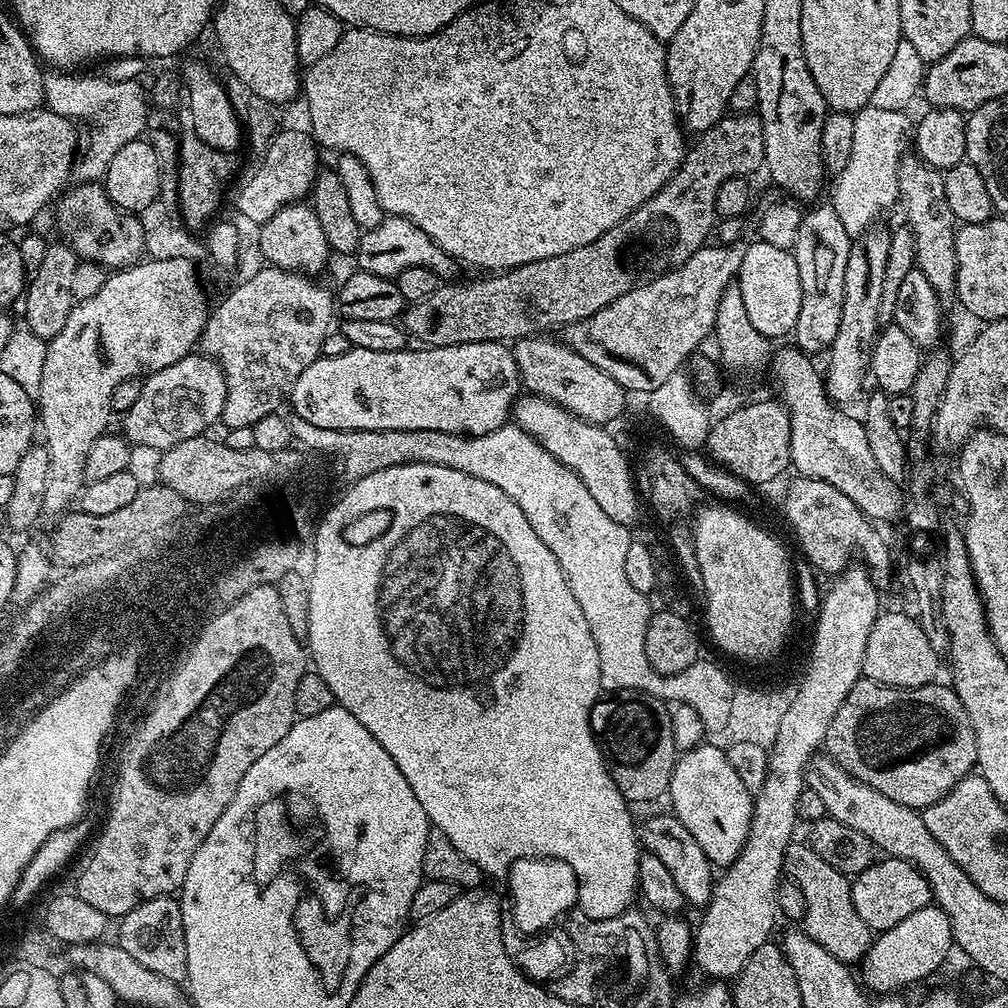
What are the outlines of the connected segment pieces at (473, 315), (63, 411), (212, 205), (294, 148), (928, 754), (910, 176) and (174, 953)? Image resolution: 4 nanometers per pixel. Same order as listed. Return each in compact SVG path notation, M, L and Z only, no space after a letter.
M738 112L735 114L726 114L714 126L710 126L710 130L699 133L695 137L696 145L689 147L684 154L684 161L680 163L680 169L666 182L666 186L662 186L662 190L658 190L654 194L654 198L650 198L646 202L642 202L642 206L638 206L638 210L634 210L622 222L618 222L618 226L614 226L610 230L606 230L598 238L594 238L594 242L590 242L586 246L578 246L578 250L570 250L566 254L558 254L554 258L546 258L538 262L530 262L523 264L517 268L509 268L501 271L499 274L488 274L485 280L472 280L469 284L448 284L452 282L441 283L439 288L434 290L434 294L430 294L430 298L422 298L422 302L405 307L402 313L402 327L409 337L417 336L420 339L421 345L430 348L441 348L442 346L454 346L455 344L469 344L470 342L482 342L483 340L498 340L501 342L515 342L523 340L526 336L535 336L537 334L547 333L547 328L557 328L563 330L568 324L580 322L582 319L596 314L598 310L608 306L610 303L618 299L620 295L626 294L638 283L638 277L634 273L628 272L628 260L632 260L636 256L636 260L640 264L645 264L652 274L660 274L665 270L678 268L680 264L686 262L688 258L699 248L709 243L710 237L714 232L714 225L717 223L718 217L716 214L716 199L718 198L718 186L722 186L722 182L726 182L735 176L751 177L751 172L761 171L764 162L764 139L762 138L762 122L759 115L750 112Z
M186 257L144 258L139 262L113 271L102 282L102 290L94 298L73 303L70 318L58 334L47 341L46 363L42 366L42 386L38 397L38 428L44 431L42 447L48 452L50 467L46 490L42 493L42 513L45 517L59 518L77 503L80 489L86 481L86 454L98 437L109 431L108 419L114 416L112 395L124 380L147 378L166 366L174 366L192 348L201 343L202 333L210 315L210 303L200 285L197 265Z
M191 126L179 133L180 164L178 170L177 200L180 203L180 218L189 232L196 234L207 229L217 219L216 211L224 200L224 191L236 172L236 152L223 152L198 138Z
M288 128L285 132L284 129L277 131L268 149L262 153L261 160L264 161L253 170L252 177L237 190L236 208L253 226L264 224L287 204L303 201L311 193L317 171L321 167L321 153L315 139L307 131L304 132L299 132L296 128Z
M861 678L854 686L854 690L850 690L850 694L846 694L846 702L842 702L842 706L838 706L838 714L834 714L834 722L830 722L830 730L823 742L827 755L836 760L838 766L842 766L842 770L849 772L855 780L878 790L878 794L891 798L894 802L902 802L902 806L923 810L934 802L938 802L946 794L950 794L950 790L954 790L954 786L958 786L958 782L962 782L962 778L969 776L976 768L976 755L978 754L978 742L974 734L974 726L970 726L970 714L966 714L956 691L947 683L940 683L933 682L917 688L891 688L885 684L876 684L873 680Z
M915 154L900 157L898 170L899 207L904 207L906 227L913 234L916 247L915 267L920 268L928 282L934 288L941 305L948 306L956 300L956 259L954 258L954 238L958 221L946 202L944 172L932 168Z
M172 896L150 898L119 917L118 924L118 943L122 950L126 950L126 954L130 954L130 958L135 958L140 965L146 966L146 970L154 970L154 974L162 978L180 982L187 977L186 934L182 926L179 899Z

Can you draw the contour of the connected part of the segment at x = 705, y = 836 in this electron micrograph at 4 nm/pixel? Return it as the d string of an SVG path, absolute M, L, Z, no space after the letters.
M705 742L683 753L672 771L667 795L672 796L671 811L682 822L682 826L686 826L690 834L694 834L694 842L702 846L702 854L706 854L712 865L727 866L734 862L734 858L738 858L750 830L754 796L746 790L746 786L742 786L742 778L738 778L734 766L730 766L727 751L723 747L715 748L711 742Z

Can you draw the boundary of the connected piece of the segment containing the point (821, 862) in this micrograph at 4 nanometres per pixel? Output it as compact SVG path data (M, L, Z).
M793 842L788 847L786 857L786 876L793 884L797 884L806 898L806 914L803 923L809 929L820 928L820 932L813 931L811 936L818 946L824 946L842 963L852 966L863 961L872 946L874 933L871 928L858 918L858 910L854 910L852 897L852 881L834 866L830 866L821 855L816 854L811 843Z

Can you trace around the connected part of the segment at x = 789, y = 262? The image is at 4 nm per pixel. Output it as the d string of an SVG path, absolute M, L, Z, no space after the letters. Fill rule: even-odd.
M762 239L752 242L746 250L738 275L742 302L746 302L746 315L758 329L758 334L775 338L795 329L798 310L802 310L802 264L796 261L795 251L770 246Z

